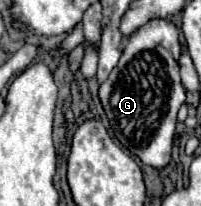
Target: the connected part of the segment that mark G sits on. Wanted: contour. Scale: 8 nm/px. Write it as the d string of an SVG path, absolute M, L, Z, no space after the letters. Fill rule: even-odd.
M151 20L125 40L119 64L99 86L99 100L115 138L153 168L163 168L171 162L177 110L185 102L185 88L179 78L179 56L179 30L171 20Z

